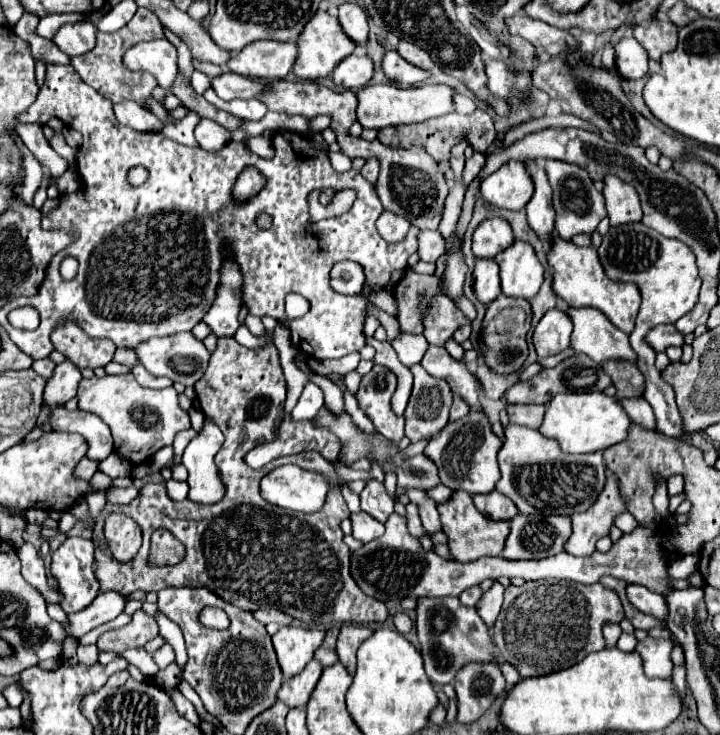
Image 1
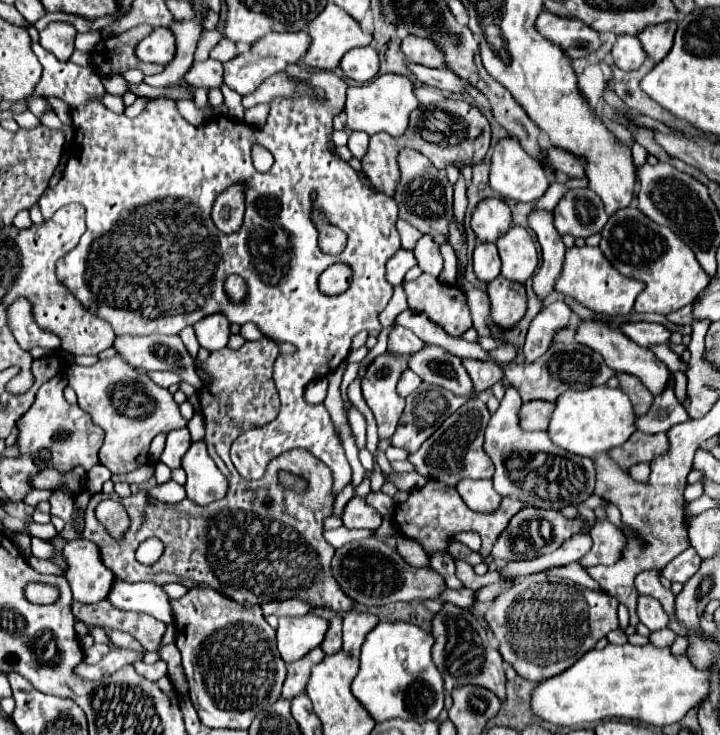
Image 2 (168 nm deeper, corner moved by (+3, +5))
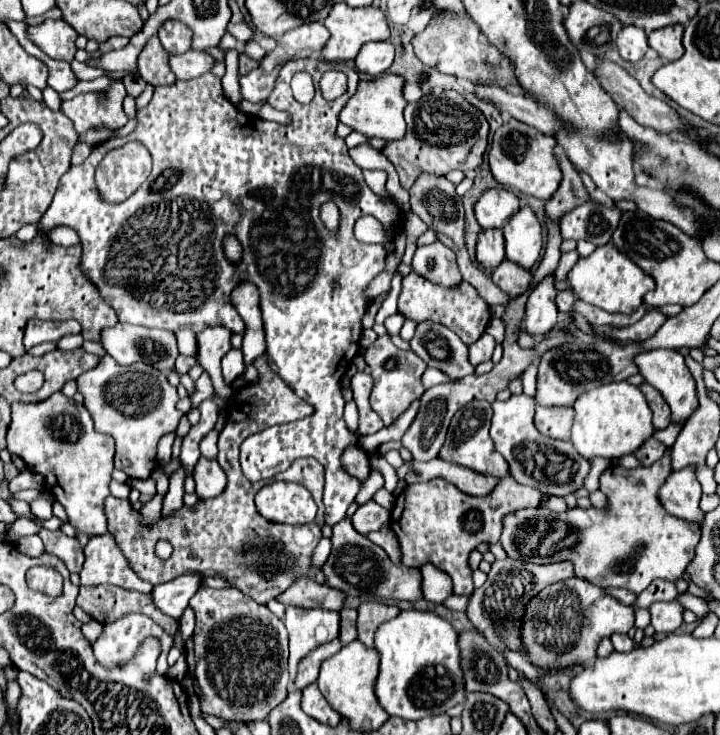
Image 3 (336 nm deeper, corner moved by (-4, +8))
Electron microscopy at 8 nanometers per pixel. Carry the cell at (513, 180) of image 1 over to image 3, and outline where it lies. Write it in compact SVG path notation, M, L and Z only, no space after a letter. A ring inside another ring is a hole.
M510 119L502 127L498 127L492 137L488 161L494 173L494 179L498 183L502 181L500 185L506 189L516 189L524 195L532 195L544 201L550 199L556 193L562 179L562 171L554 153L556 145L558 141L552 135L544 135L516 119Z

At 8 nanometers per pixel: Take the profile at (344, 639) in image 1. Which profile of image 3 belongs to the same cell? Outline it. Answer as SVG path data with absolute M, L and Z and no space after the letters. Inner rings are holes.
M362 603L358 607L358 639L366 645L374 645L374 633L380 623L396 617L400 609L396 605L384 605L384 603Z

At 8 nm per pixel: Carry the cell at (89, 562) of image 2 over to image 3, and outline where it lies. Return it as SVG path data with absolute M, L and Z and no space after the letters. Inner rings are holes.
M110 533L94 535L84 547L84 553L86 553L86 561L80 571L82 585L92 587L92 585L102 585L102 583L112 583L128 591L140 591L140 593L152 591L154 585L148 581L142 581L132 571L114 535Z

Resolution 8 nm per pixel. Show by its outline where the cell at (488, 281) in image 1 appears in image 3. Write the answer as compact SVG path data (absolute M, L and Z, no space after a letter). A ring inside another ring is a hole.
M482 229L478 235L476 243L476 259L482 267L494 269L502 259L506 257L504 253L504 235L502 229Z

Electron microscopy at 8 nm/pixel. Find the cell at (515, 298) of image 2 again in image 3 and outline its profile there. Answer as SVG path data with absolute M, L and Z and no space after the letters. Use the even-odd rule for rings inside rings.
M504 259L492 273L494 283L508 293L512 299L522 295L528 289L528 283L532 281L532 273L524 267L520 267L518 263L512 263L508 259Z

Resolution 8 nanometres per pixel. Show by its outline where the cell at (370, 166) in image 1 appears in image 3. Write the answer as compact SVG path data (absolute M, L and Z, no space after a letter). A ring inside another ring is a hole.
M450 89L438 95L430 93L416 103L408 103L404 109L404 119L412 119L404 139L390 141L382 151L396 167L404 189L409 190L422 173L442 177L452 169L470 171L480 167L488 145L488 121L482 111L470 105L460 93Z

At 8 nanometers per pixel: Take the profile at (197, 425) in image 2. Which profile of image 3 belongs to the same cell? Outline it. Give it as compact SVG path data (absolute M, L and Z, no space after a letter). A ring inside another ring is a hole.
M216 431L208 433L208 435L202 439L202 443L200 443L200 451L202 451L202 457L206 457L206 459L216 459L216 455L218 455L218 447L216 447L216 441L218 441L218 433L216 433Z

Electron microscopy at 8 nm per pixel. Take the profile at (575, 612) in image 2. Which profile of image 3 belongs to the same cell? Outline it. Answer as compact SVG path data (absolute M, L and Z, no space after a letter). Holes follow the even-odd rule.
M570 577L540 591L526 607L522 641L530 661L540 669L562 669L570 665L588 665L596 659L600 639L614 633L628 633L634 627L634 609L606 595L600 587Z

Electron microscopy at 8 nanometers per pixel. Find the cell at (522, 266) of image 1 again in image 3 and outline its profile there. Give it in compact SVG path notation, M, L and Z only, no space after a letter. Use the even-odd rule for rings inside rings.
M528 205L520 207L502 231L506 239L506 257L530 269L540 259L542 251L542 225L534 211Z

